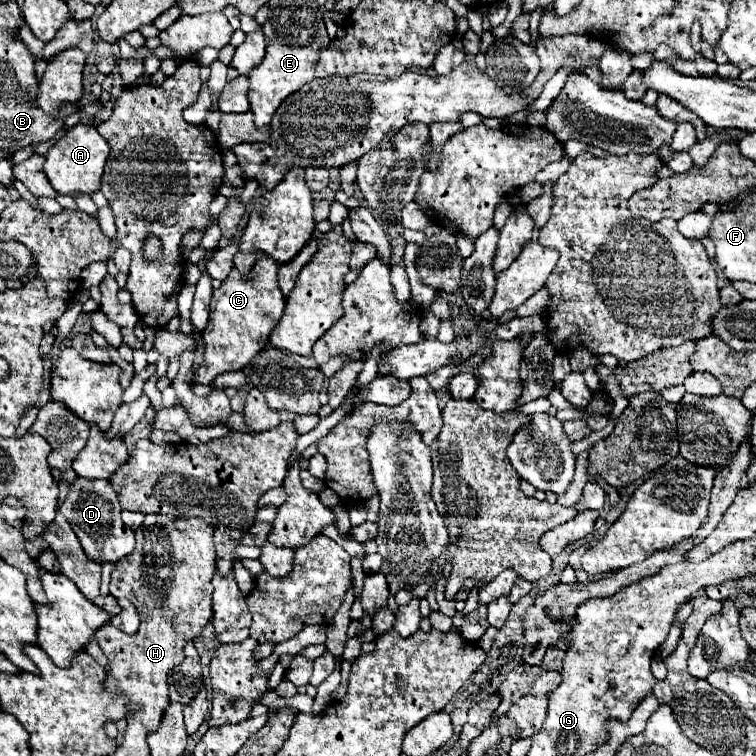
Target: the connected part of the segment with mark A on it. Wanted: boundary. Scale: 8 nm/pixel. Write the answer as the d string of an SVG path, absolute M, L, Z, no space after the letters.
M75 124L73 128L69 128L63 134L61 140L55 142L53 148L49 148L49 152L45 156L45 174L51 182L51 186L59 194L69 194L69 196L73 196L77 192L91 194L101 184L101 174L103 174L107 156L109 156L109 144L97 132L97 128L91 124Z

